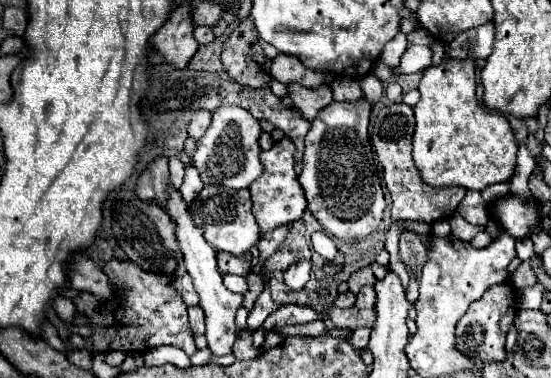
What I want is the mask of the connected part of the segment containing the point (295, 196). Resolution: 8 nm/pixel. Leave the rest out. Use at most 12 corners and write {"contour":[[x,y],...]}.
{"contour":[[282,138],[250,184],[262,234],[302,218],[294,144]]}

